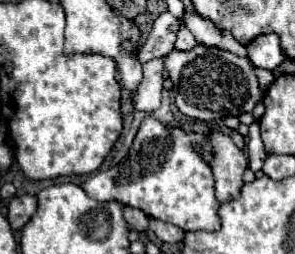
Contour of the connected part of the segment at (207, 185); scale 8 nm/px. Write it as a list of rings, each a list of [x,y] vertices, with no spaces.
[[[145,117],[133,145],[123,161],[115,167],[97,171],[81,185],[89,197],[107,203],[111,199],[121,205],[141,209],[147,217],[177,225],[183,231],[217,231],[221,229],[219,201],[215,199],[215,179],[209,161],[201,155],[207,135],[169,127],[155,117]]]

